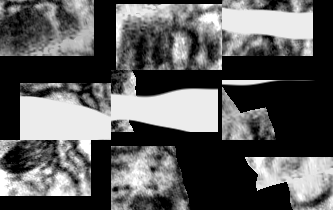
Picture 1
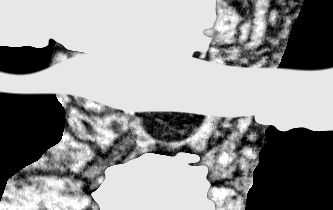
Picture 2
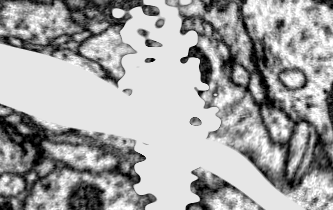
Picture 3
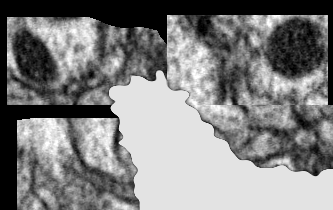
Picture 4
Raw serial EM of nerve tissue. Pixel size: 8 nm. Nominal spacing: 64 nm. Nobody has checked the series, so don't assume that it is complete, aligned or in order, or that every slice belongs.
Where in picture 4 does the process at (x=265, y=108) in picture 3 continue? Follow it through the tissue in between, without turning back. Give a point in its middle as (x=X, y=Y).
(x=32, y=208)

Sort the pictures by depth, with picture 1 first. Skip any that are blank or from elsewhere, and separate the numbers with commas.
1, 4, 2, 3

